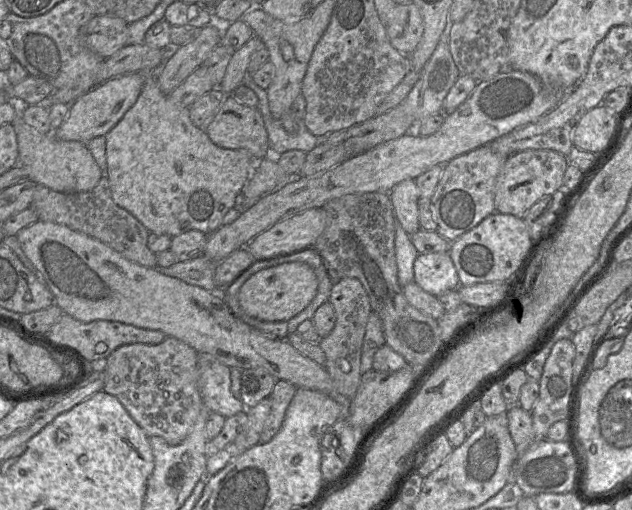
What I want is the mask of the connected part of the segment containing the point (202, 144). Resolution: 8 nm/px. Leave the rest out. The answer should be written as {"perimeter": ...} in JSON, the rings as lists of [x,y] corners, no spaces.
{"perimeter":[[[154,73],[144,75],[144,84],[135,103],[125,112],[119,122],[104,136],[106,140],[107,170],[105,176],[108,178],[113,201],[121,208],[127,210],[136,217],[151,233],[167,234],[171,237],[178,236],[189,230],[198,230],[210,234],[224,223],[224,216],[234,207],[236,197],[241,193],[243,187],[251,177],[251,154],[245,149],[226,149],[216,145],[205,130],[196,126],[189,115],[189,109],[173,102],[168,95],[160,89]]]}

